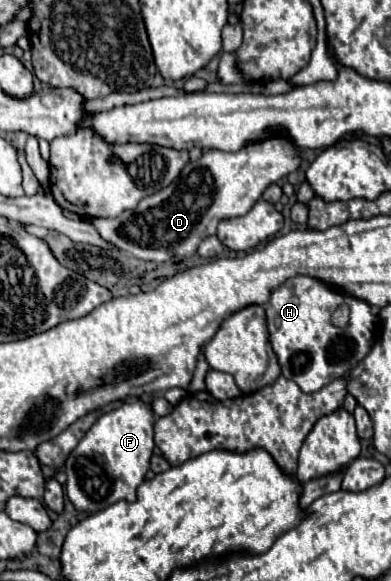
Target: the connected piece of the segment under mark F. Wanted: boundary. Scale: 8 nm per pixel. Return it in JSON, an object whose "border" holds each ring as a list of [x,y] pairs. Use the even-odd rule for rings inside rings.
{"border":[[[143,399],[123,401],[121,407],[107,411],[95,419],[91,429],[79,441],[65,461],[67,495],[79,511],[99,513],[109,505],[125,499],[135,501],[137,487],[149,471],[153,455],[153,425],[157,417]]]}

